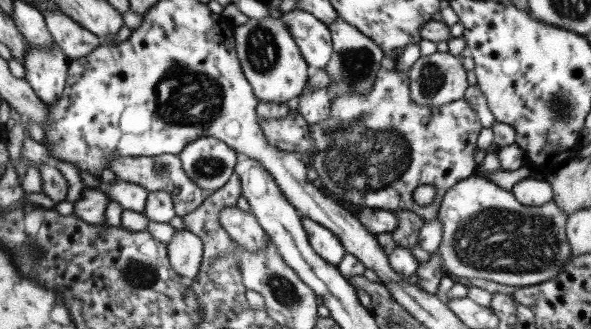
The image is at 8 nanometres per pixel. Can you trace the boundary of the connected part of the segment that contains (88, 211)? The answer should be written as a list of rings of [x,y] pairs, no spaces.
[[[84,187],[81,197],[72,202],[73,214],[88,224],[106,224],[104,211],[110,201],[112,200],[106,192],[92,187]]]

